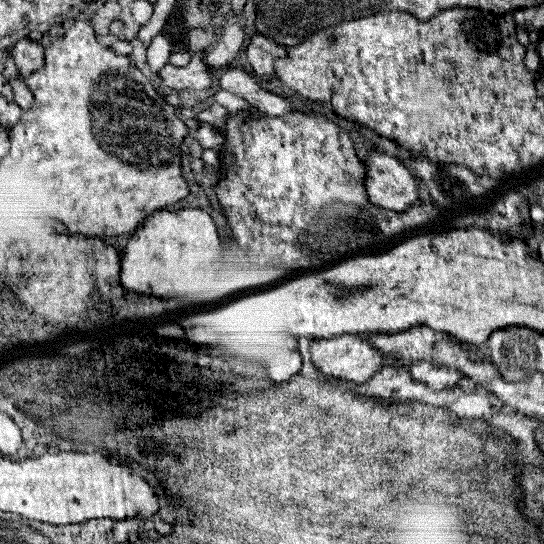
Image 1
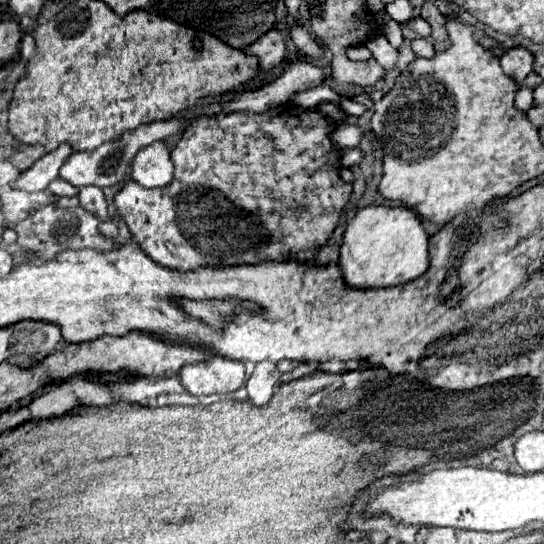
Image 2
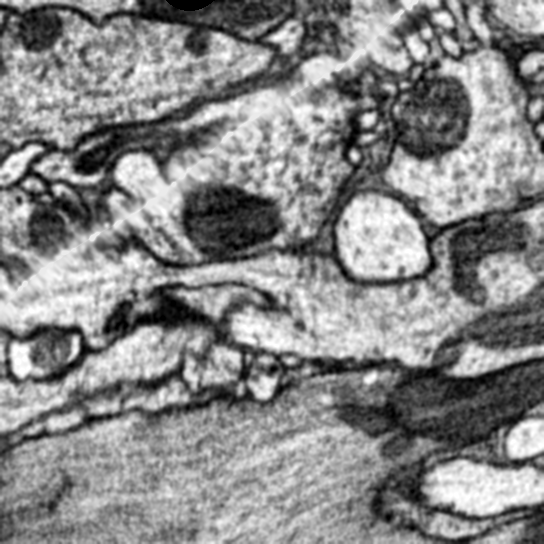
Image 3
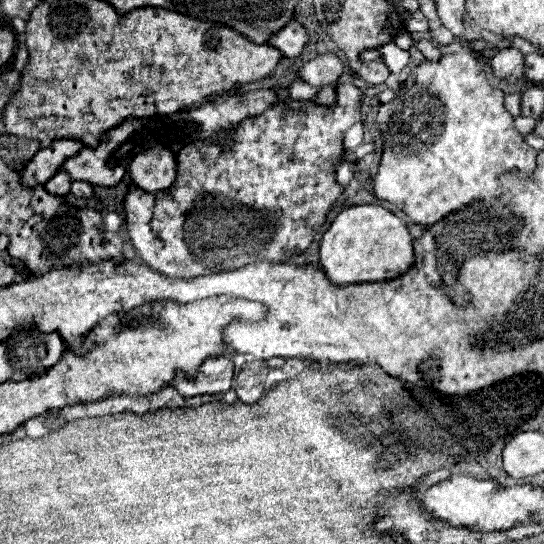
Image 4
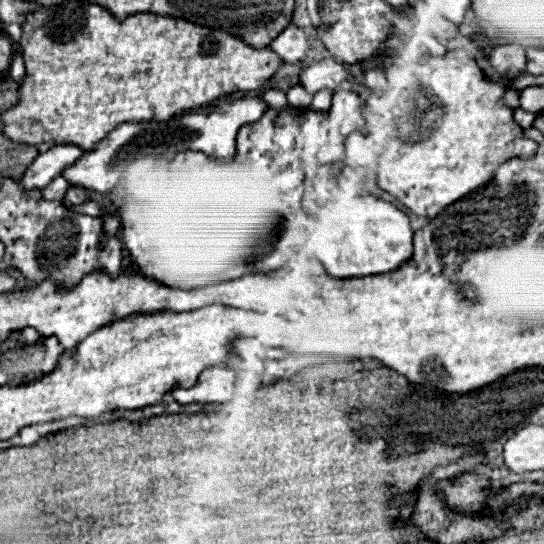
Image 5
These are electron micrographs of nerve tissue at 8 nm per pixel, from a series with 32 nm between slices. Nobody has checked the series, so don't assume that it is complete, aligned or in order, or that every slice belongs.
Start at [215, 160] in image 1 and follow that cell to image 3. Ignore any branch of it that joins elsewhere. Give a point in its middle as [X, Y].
[363, 138]

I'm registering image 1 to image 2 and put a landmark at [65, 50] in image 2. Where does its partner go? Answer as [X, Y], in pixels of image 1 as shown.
[492, 66]

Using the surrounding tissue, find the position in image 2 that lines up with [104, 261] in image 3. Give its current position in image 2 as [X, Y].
[101, 267]

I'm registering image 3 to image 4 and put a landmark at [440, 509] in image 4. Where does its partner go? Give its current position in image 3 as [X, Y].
[441, 491]

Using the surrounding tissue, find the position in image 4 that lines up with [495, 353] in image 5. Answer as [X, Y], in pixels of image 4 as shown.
[492, 360]

